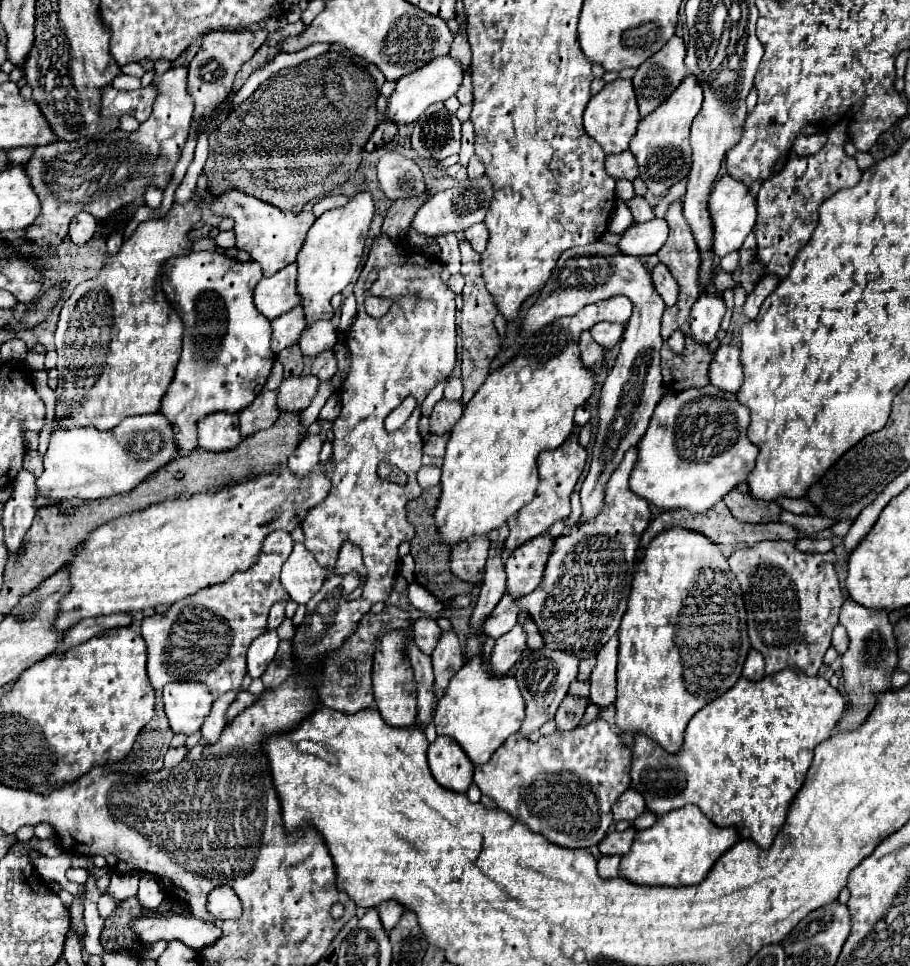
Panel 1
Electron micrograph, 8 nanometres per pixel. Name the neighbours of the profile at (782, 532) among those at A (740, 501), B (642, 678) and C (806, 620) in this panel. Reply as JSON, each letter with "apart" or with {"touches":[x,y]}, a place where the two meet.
{"A":{"touches":[741,520]},"B":{"touches":[688,529]},"C":{"touches":[765,540]}}

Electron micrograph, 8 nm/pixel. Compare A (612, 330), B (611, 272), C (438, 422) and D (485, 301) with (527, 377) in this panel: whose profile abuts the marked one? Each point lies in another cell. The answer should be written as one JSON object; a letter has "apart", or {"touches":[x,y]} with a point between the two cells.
{"A":{"touches":[598,322]},"B":{"touches":[585,306]},"C":{"touches":[458,419]},"D":{"touches":[477,390]}}

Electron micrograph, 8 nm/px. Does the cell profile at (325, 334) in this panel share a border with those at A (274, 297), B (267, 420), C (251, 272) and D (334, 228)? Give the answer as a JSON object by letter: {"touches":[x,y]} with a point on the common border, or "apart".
{"A":"apart","B":"apart","C":"apart","D":{"touches":[318,320]}}

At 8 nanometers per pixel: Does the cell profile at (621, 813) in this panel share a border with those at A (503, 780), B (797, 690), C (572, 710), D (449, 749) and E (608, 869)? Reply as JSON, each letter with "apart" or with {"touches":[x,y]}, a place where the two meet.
{"A":{"touches":[616,801]},"B":{"touches":[642,796]},"C":"apart","D":"apart","E":"apart"}

